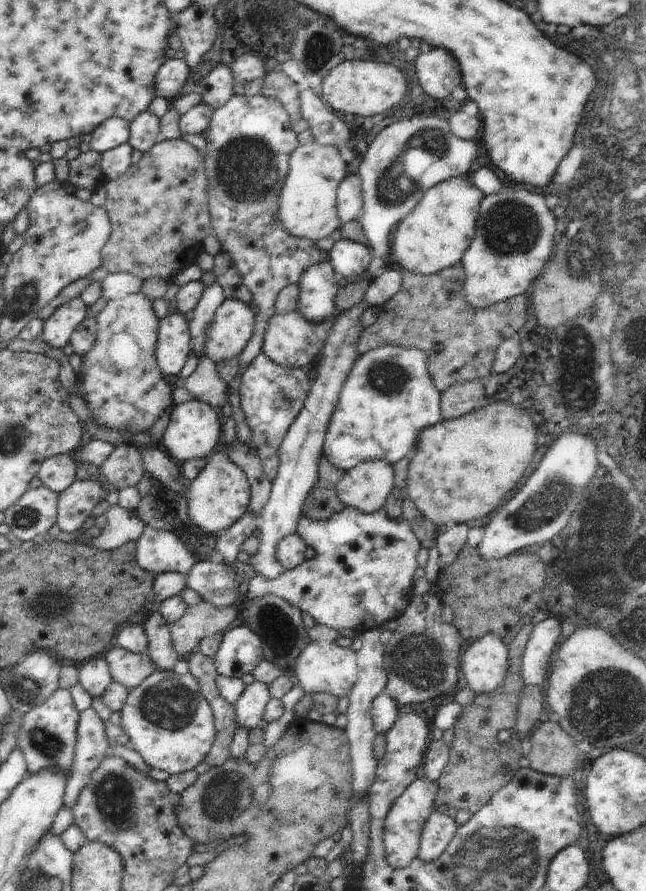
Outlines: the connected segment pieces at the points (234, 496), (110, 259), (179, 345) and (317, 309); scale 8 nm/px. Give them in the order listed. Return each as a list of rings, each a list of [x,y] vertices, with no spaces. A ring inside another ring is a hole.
[[[217,449],[198,476],[187,483],[187,511],[194,524],[210,534],[220,534],[246,514],[251,497],[251,486],[241,466]]]
[[[181,138],[159,141],[124,174],[107,181],[104,188],[106,200],[103,207],[109,216],[111,233],[101,255],[102,265],[109,274],[132,273],[144,281],[152,277],[169,280],[195,263],[202,251],[203,240],[212,234],[204,156],[196,147]]]
[[[181,312],[159,319],[156,358],[159,369],[166,378],[178,375],[191,353],[189,321]]]
[[[330,262],[310,267],[298,282],[301,315],[311,323],[318,324],[332,319],[336,312],[335,298],[338,285],[332,281],[335,271]]]

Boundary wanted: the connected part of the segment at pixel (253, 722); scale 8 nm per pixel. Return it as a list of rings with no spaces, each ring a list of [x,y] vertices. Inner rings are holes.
[[[254,681],[248,685],[234,704],[237,724],[248,730],[256,728],[258,722],[263,719],[266,705],[270,699],[269,685],[260,681]]]

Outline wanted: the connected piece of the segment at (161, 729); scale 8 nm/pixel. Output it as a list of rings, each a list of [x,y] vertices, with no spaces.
[[[157,670],[130,690],[121,710],[121,725],[129,736],[127,747],[135,750],[149,767],[164,770],[170,775],[191,771],[202,763],[217,735],[212,707],[202,694],[196,678],[190,673],[179,675],[173,670]]]

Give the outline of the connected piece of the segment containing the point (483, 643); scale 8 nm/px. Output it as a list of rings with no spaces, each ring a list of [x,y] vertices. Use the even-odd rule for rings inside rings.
[[[496,633],[485,634],[461,654],[461,681],[477,695],[494,692],[507,675],[509,647]]]

